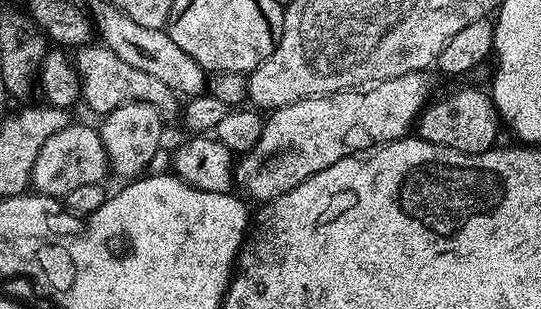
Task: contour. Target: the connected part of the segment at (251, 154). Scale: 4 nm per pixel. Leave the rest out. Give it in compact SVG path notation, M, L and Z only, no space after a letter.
M423 70L407 72L407 76L375 82L368 88L304 98L272 111L264 119L265 127L255 148L236 159L233 167L236 189L246 199L254 198L257 204L272 202L315 176L315 172L368 151L369 138L373 144L384 144L406 137L434 97L431 75Z

